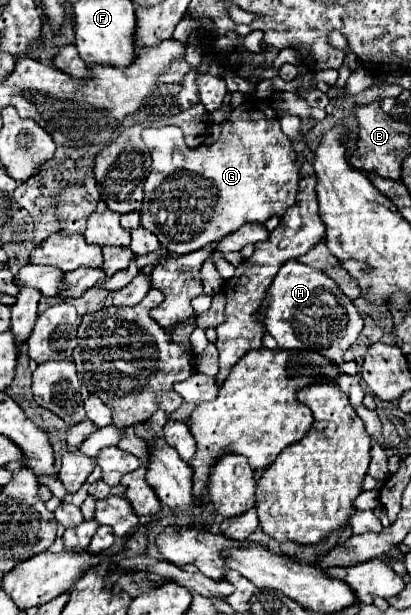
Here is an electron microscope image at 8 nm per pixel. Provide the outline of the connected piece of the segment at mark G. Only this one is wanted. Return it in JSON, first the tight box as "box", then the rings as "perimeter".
{"box":[141,111,299,255],"perimeter":[[[257,111],[247,119],[229,117],[223,123],[221,137],[215,143],[201,145],[197,149],[189,149],[185,145],[183,133],[175,125],[143,129],[143,141],[153,157],[153,165],[145,181],[147,185],[141,205],[141,225],[151,229],[159,237],[159,243],[175,255],[187,255],[203,249],[209,243],[217,243],[245,223],[265,223],[273,215],[281,217],[295,203],[299,189],[295,151],[291,149],[291,141],[287,141],[275,117],[267,117]]]}

